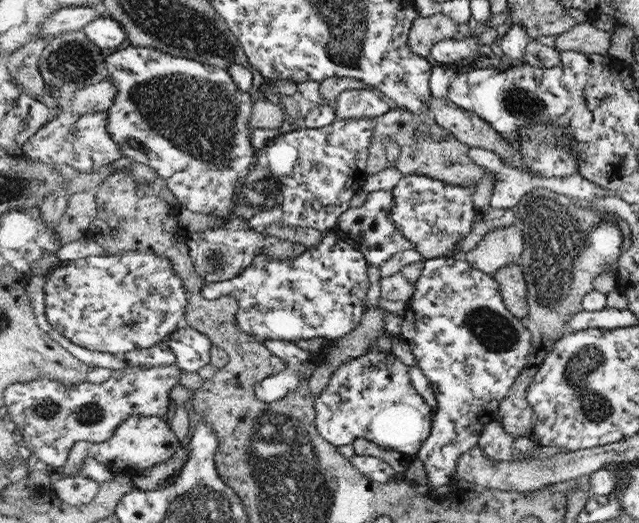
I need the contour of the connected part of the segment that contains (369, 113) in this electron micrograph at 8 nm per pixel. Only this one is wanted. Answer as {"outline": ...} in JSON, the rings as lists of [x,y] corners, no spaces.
{"outline":[[[348,90],[342,92],[334,103],[337,120],[374,120],[391,108],[378,93],[371,90]]]}

